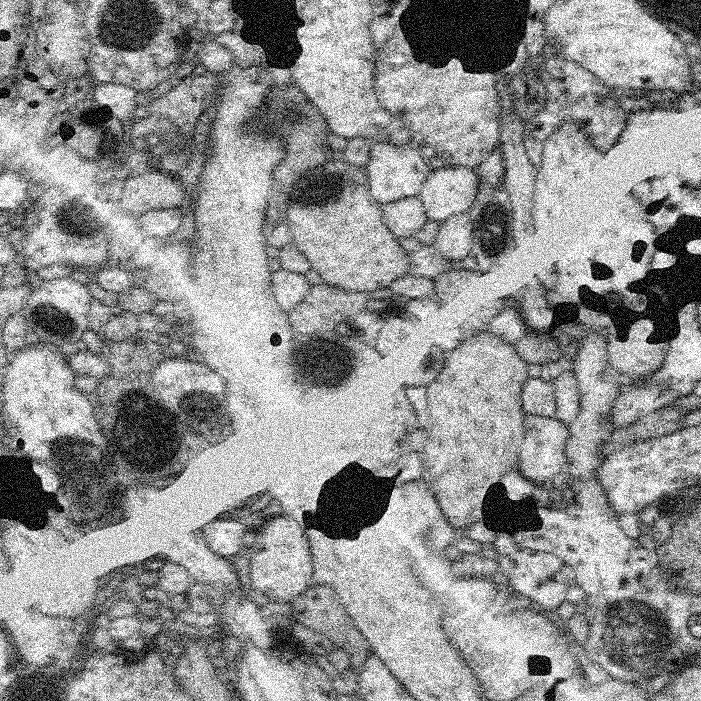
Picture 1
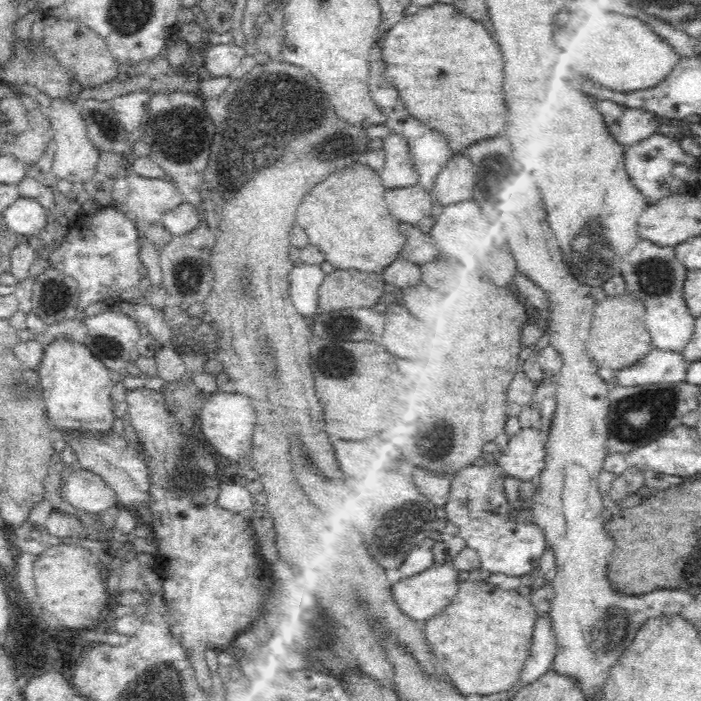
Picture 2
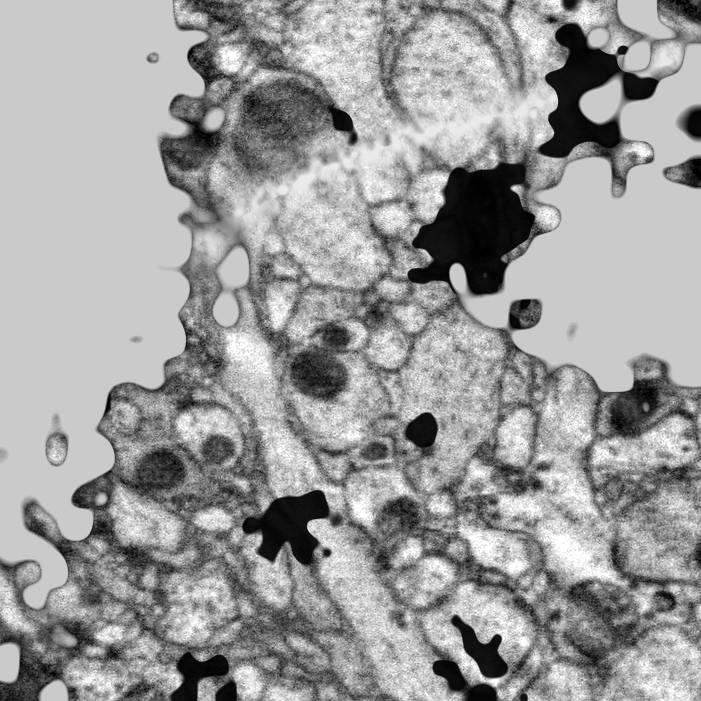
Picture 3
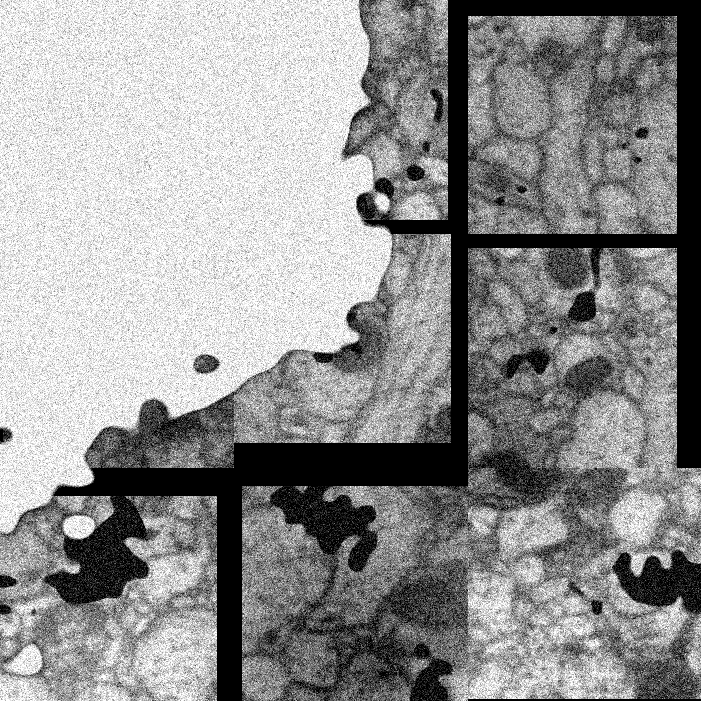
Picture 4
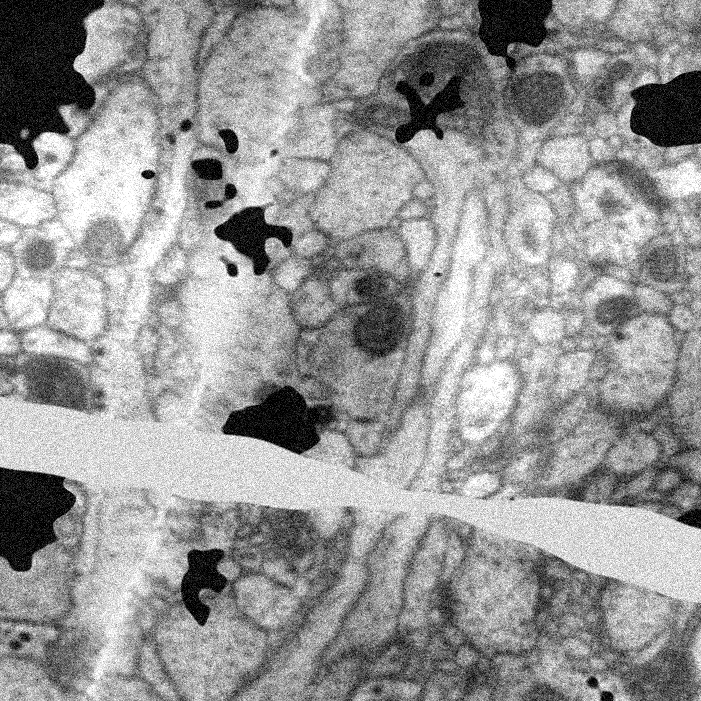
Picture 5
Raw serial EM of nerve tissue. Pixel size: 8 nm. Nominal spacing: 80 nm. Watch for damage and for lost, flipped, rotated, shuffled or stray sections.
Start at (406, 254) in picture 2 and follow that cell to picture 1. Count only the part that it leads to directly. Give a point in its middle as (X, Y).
(423, 261)

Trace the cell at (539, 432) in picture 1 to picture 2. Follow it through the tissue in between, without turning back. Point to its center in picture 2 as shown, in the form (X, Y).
(523, 460)

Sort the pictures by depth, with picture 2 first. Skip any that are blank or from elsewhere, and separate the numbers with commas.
2, 5, 3, 4, 1

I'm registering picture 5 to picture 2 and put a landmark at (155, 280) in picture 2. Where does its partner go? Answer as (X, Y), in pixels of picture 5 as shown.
(562, 239)

